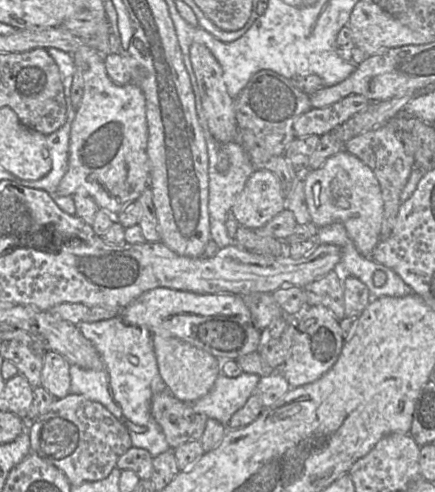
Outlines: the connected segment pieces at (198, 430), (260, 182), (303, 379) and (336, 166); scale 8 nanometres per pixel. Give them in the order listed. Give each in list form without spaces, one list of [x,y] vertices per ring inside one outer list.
[[[160,375],[152,380],[151,390],[151,414],[161,427],[170,450],[191,441],[200,441],[208,417],[194,411],[189,403],[175,398]]]
[[[255,170],[236,197],[230,213],[240,226],[259,229],[286,209],[278,177],[268,170]]]
[[[322,305],[305,307],[299,314],[298,331],[282,365],[282,373],[291,388],[318,380],[335,364],[345,343],[339,321],[331,310]]]
[[[341,150],[328,158],[321,167],[308,170],[303,176],[311,221],[318,227],[343,224],[357,250],[363,257],[370,258],[381,239],[384,215],[381,188],[374,172],[359,158]]]

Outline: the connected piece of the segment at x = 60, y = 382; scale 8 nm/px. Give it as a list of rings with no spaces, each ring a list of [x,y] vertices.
[[[45,353],[40,385],[56,399],[64,398],[71,393],[69,367],[70,363],[59,353]]]

